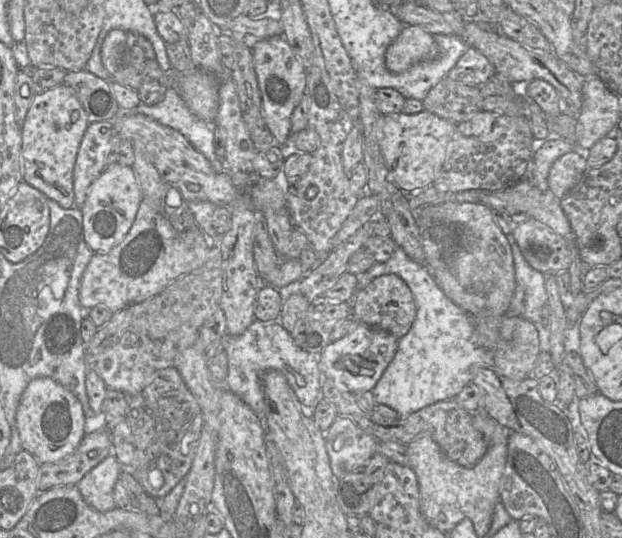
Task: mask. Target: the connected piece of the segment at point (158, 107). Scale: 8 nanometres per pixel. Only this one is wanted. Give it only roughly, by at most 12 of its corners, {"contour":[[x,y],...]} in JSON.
{"contour":[[175,88],[156,105],[120,110],[180,132],[217,172],[225,158],[213,148],[213,123],[191,112]]}

